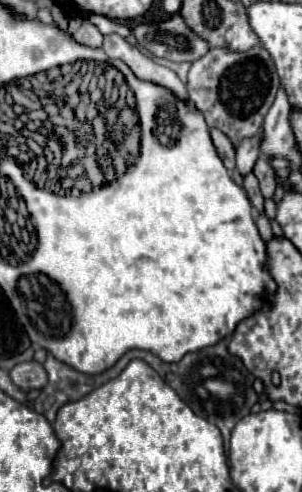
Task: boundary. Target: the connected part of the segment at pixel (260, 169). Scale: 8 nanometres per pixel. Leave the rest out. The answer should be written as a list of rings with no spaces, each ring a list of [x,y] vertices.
[[[259,157],[255,167],[253,167],[253,175],[257,177],[259,181],[259,189],[261,189],[261,195],[265,199],[271,199],[273,193],[275,193],[275,171],[273,167],[269,165],[269,161],[265,161],[265,157]]]

